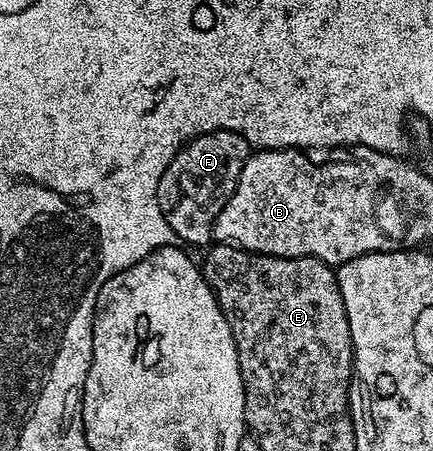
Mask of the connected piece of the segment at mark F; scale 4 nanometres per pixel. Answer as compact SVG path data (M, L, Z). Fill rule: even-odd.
M231 130L200 134L178 151L178 155L168 164L164 176L160 176L158 203L160 212L164 212L164 220L168 220L179 243L201 248L211 245L216 220L232 196L240 180L240 172L244 172L244 164L250 159L251 153L248 140Z

